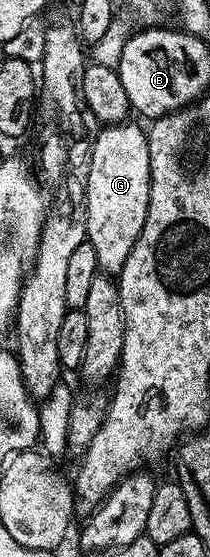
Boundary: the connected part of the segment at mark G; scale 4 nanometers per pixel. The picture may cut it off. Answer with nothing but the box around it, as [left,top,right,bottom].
[87,121,151,277]

